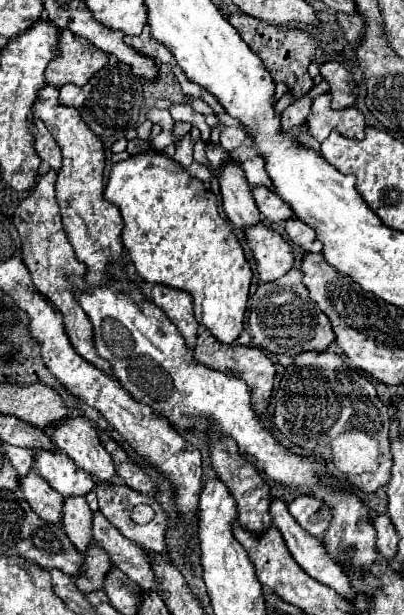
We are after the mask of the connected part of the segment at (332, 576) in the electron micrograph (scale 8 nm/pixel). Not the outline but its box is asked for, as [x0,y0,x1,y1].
[269,499,355,599]

